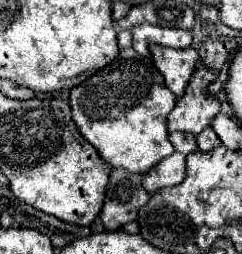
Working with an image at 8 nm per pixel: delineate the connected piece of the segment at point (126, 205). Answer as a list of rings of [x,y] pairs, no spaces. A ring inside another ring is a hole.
[[[123,168],[111,170],[101,220],[105,230],[121,230],[123,224],[137,218],[141,206],[149,202],[149,194],[141,186],[141,176],[131,174]]]

